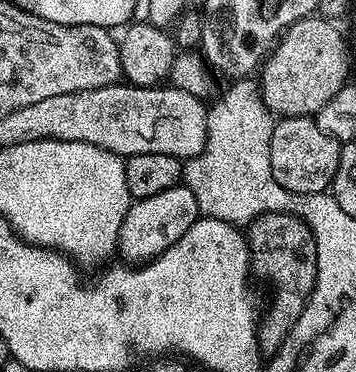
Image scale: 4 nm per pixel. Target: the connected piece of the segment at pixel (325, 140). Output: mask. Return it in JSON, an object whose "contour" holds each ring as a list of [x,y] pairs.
{"contour":[[[281,117],[276,120],[273,135],[267,138],[269,163],[273,167],[273,179],[291,193],[328,192],[332,179],[337,175],[340,142],[321,131],[318,120],[309,117]]]}

